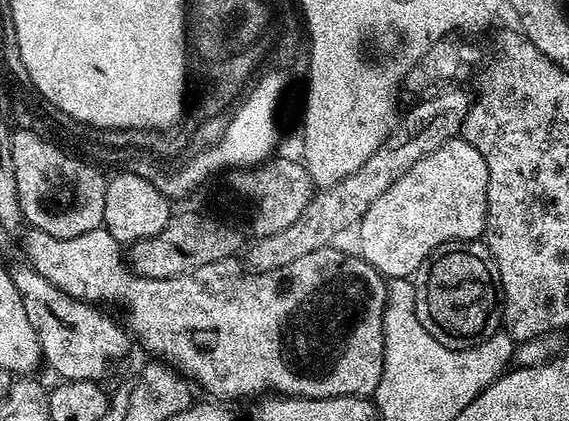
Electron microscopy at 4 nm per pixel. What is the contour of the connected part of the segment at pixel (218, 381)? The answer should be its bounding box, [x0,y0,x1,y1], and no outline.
[24,229,388,404]

